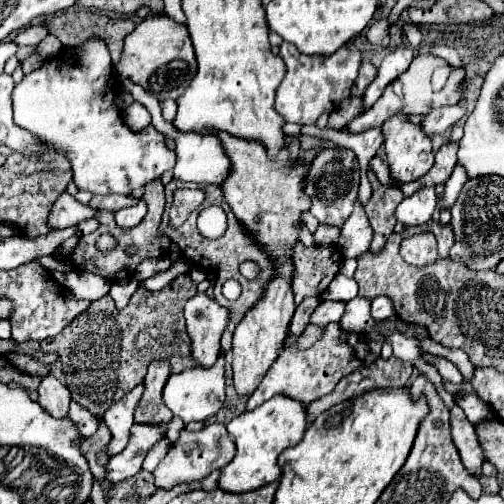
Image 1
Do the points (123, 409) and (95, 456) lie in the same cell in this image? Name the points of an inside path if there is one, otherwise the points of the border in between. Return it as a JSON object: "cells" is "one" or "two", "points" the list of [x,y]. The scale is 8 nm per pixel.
{"cells":"two","points":[[103,415],[103,421],[106,423],[106,426],[109,428],[111,434],[109,444],[105,447],[105,451],[108,453],[109,457]]}

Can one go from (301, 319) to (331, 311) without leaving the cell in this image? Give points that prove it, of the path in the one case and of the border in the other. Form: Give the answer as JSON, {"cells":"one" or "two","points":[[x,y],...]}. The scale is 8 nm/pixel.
{"cells":"two","points":[[311,323],[311,313],[314,312],[314,310],[318,307],[318,304],[320,304],[321,301]]}

